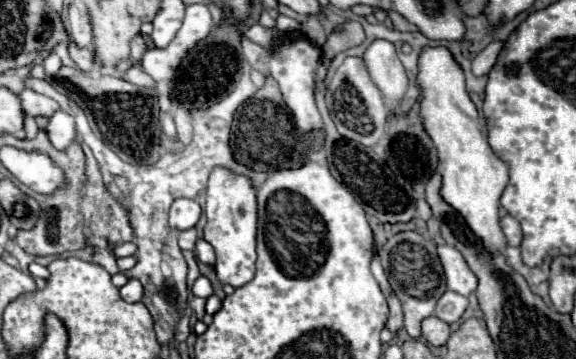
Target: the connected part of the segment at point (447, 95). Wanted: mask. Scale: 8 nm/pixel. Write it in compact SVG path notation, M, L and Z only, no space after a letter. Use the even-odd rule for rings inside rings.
M427 47L419 57L417 79L423 93L423 127L439 155L439 173L443 177L441 197L461 213L489 253L501 253L507 245L499 225L499 197L509 183L509 171L487 143L487 127L479 121L477 107L467 95L463 71L445 47Z

